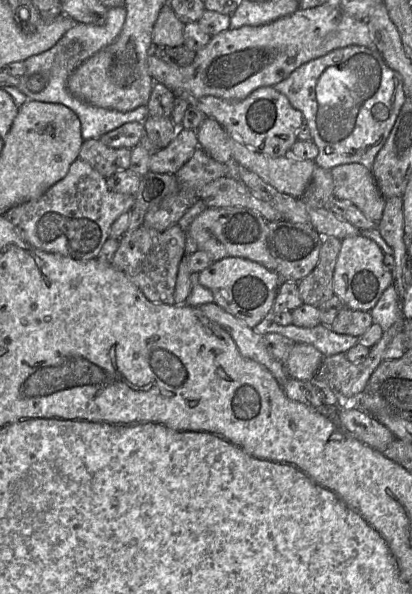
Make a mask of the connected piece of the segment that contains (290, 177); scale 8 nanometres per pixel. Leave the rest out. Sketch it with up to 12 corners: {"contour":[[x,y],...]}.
{"contour":[[230,136],[233,161],[279,192],[301,198],[316,167],[273,158]]}

